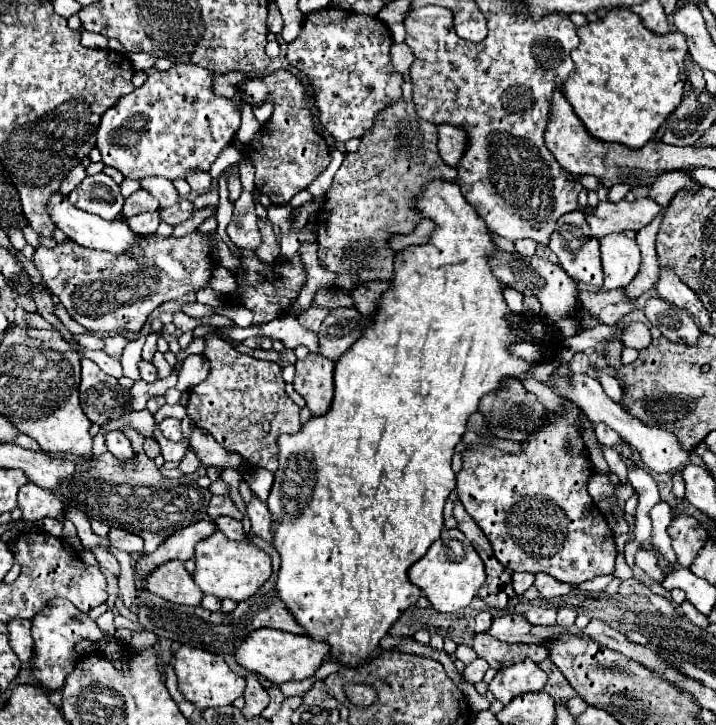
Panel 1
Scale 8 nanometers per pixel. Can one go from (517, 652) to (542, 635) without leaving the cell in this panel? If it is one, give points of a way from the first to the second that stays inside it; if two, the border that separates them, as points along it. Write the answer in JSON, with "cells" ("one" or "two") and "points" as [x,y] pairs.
{"cells":"two","points":[[487,633],[489,633],[491,637],[494,637],[496,640],[502,641],[503,643],[528,643],[535,645],[545,645]]}

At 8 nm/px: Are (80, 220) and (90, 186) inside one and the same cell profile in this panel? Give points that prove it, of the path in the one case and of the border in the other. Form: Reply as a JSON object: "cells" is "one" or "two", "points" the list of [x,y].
{"cells":"two","points":[[66,197],[75,207],[99,215],[103,219],[112,221],[121,217]]}

